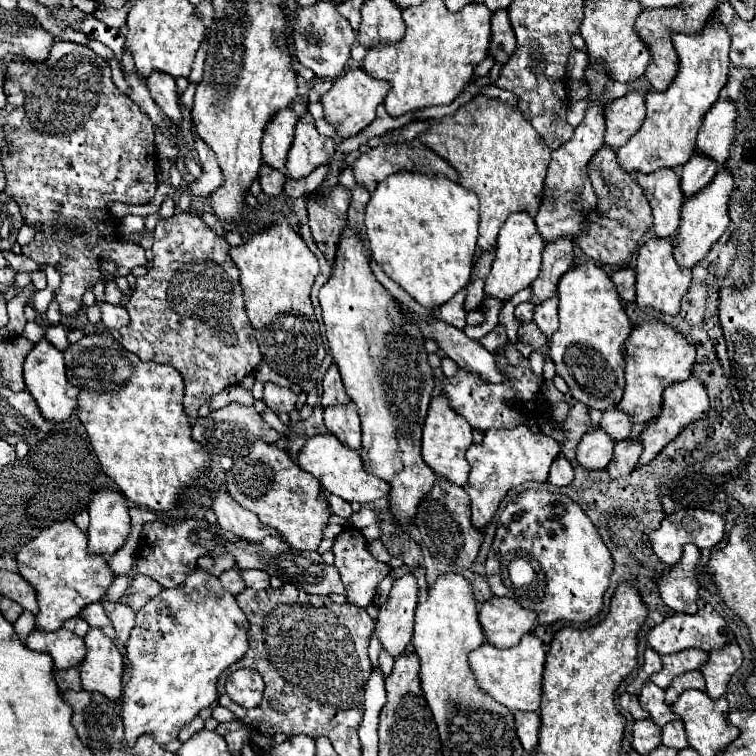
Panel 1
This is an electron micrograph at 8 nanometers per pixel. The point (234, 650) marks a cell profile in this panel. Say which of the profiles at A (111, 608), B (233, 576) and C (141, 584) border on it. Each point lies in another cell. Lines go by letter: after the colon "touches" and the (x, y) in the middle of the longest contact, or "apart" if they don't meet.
A: touches (132, 628)
B: touches (225, 587)
C: touches (150, 600)

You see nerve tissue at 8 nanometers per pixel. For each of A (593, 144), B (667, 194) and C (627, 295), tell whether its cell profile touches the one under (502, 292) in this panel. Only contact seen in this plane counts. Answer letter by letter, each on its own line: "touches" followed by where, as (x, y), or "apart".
A: touches (538, 230)
B: apart
C: apart

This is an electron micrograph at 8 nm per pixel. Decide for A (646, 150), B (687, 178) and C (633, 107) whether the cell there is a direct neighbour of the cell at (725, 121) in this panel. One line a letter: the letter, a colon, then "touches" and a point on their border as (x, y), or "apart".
A: touches (703, 121)
B: touches (709, 156)
C: apart

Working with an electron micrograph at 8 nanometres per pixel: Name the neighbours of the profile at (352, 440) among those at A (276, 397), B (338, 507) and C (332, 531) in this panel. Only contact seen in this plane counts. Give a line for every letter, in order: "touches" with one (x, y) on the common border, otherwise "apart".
A: apart
B: apart
C: apart

